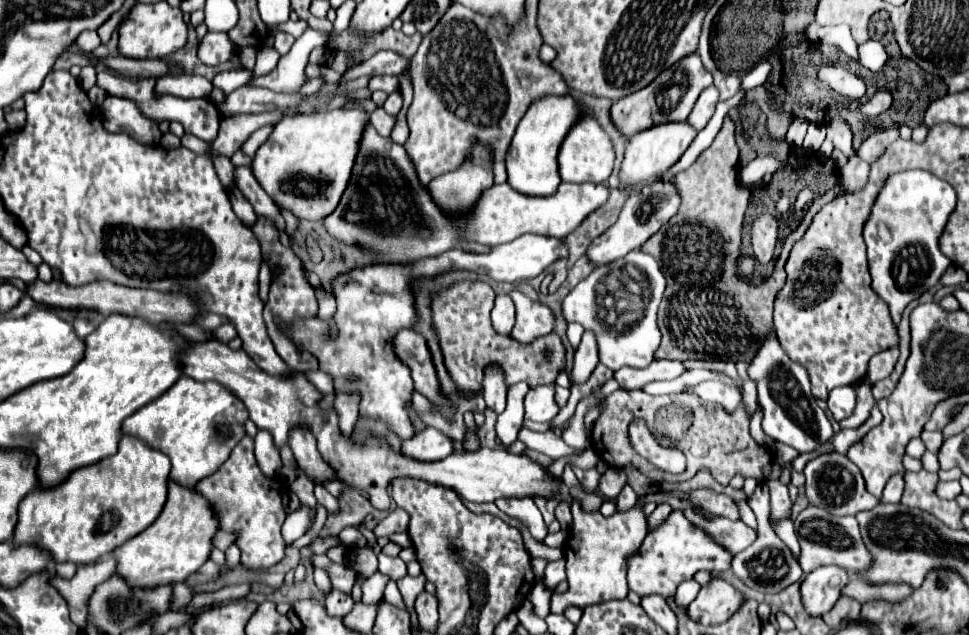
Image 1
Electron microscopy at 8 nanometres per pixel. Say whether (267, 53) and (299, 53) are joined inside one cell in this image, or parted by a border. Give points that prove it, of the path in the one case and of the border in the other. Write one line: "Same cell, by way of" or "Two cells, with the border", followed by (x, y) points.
Two cells, with the border (253, 78), (265, 76), (266, 74), (272, 72), (272, 70), (276, 68), (277, 63), (280, 61), (281, 55)

